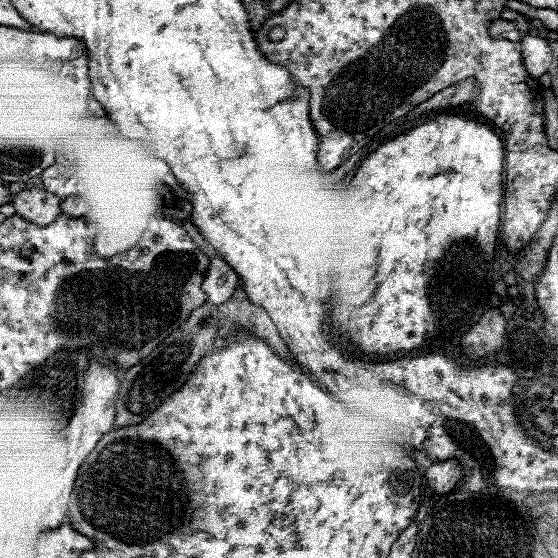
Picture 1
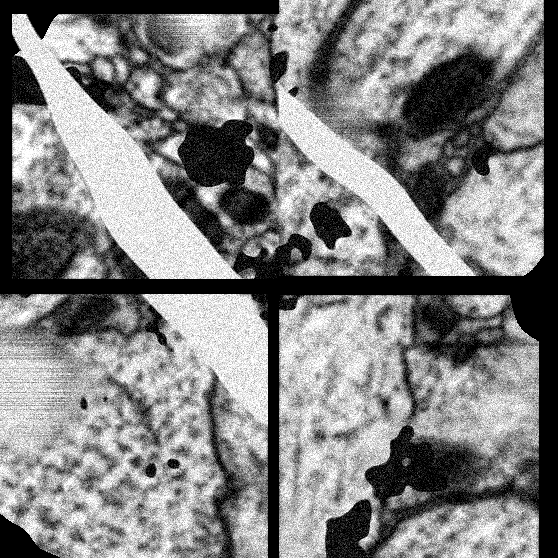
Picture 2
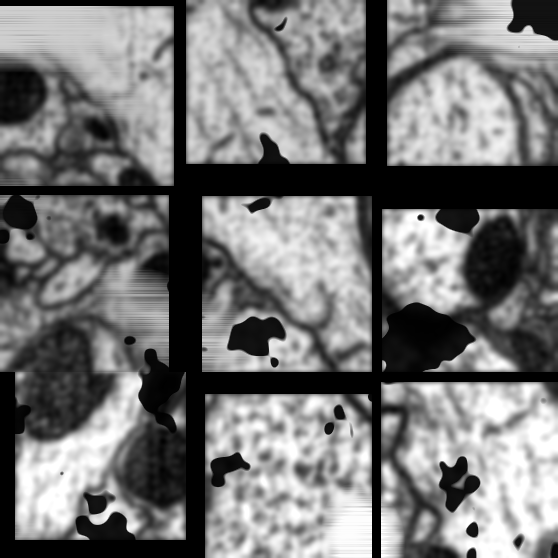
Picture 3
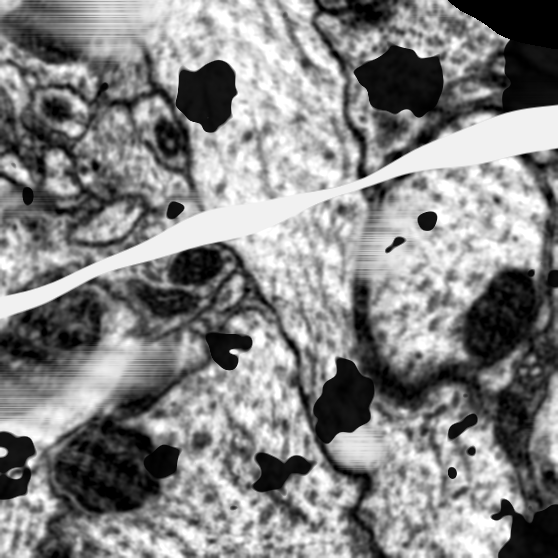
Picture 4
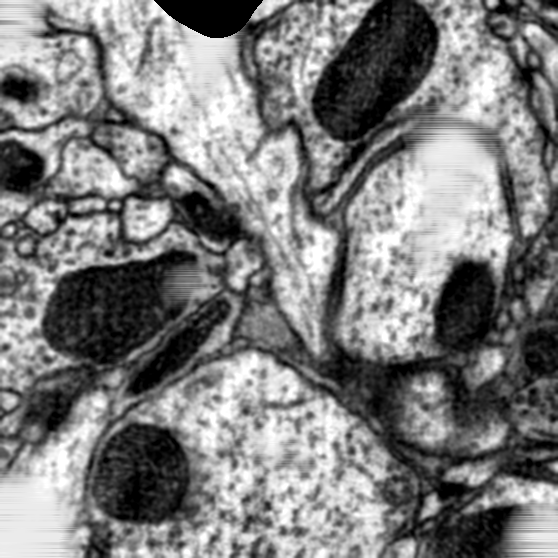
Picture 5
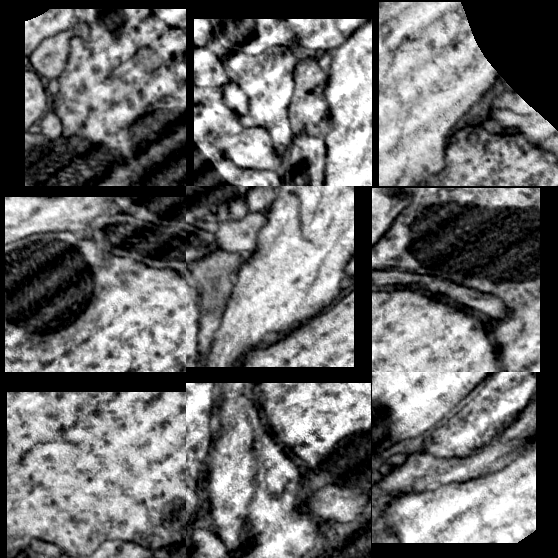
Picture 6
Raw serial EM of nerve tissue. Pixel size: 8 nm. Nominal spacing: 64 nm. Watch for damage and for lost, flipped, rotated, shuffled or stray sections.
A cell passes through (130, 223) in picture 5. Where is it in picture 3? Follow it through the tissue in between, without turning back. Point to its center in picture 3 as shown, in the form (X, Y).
(72, 279)

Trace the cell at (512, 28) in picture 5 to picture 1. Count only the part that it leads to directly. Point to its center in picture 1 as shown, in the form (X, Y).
(503, 29)

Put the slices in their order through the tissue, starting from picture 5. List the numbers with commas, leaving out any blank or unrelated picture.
5, 6, 1, 2, 4, 3

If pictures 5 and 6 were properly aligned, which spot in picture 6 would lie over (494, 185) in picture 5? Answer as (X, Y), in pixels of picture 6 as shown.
(455, 389)

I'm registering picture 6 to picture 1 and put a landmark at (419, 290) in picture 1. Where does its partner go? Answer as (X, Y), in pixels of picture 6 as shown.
(352, 425)

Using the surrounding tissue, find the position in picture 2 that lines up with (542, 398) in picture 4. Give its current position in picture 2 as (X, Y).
(457, 186)

